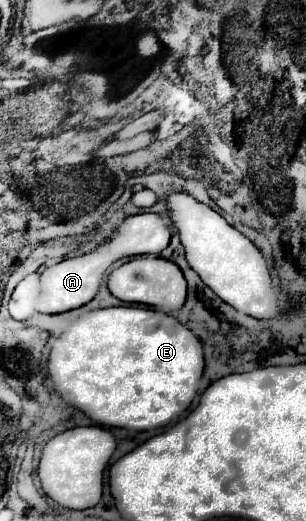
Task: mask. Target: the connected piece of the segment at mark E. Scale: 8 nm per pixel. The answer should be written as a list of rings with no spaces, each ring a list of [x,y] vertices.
[[[146,307],[92,309],[74,319],[52,343],[48,377],[66,405],[72,405],[96,425],[128,431],[152,431],[176,421],[192,403],[204,371],[204,351],[198,337],[172,315]]]

